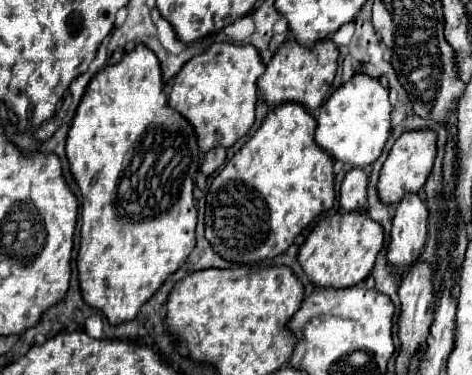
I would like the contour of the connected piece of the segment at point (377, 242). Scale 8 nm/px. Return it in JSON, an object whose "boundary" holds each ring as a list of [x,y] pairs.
{"boundary":[[[341,211],[331,219],[319,221],[311,229],[307,241],[299,249],[297,259],[315,285],[335,289],[353,287],[369,277],[375,265],[375,257],[383,247],[383,239],[385,239],[383,227],[379,227],[379,223],[371,223],[371,219],[367,219],[367,213]]]}

